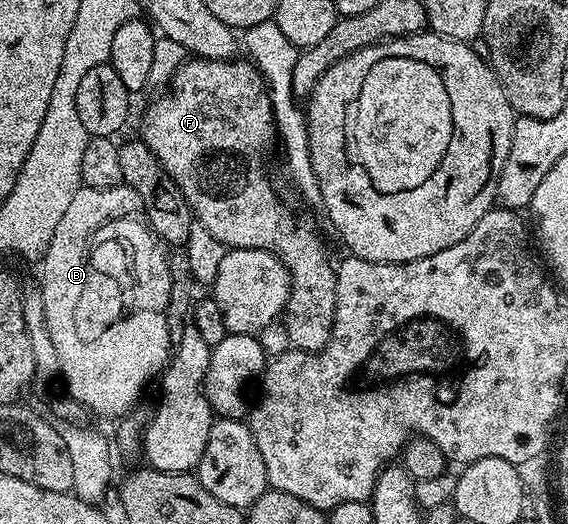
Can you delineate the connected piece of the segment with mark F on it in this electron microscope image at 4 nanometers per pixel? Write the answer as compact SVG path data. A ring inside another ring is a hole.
M198 57L186 58L185 63L173 75L167 90L161 95L149 108L145 111L145 116L141 119L141 138L151 149L151 153L155 153L155 157L163 165L163 169L175 181L175 185L179 185L179 189L183 193L183 197L189 202L189 207L193 211L194 220L200 226L207 229L207 233L211 233L211 237L215 237L215 241L219 241L226 249L238 247L239 249L263 249L272 251L274 255L278 255L281 263L289 270L291 286L289 288L289 303L283 312L283 322L287 329L287 337L290 344L298 351L322 351L328 345L330 337L333 335L333 318L335 317L335 309L337 308L337 268L334 260L329 260L329 251L325 248L325 243L321 240L321 235L317 231L305 231L305 227L301 224L301 219L297 215L292 215L287 208L281 204L281 199L277 196L277 191L273 188L273 183L269 180L269 175L265 172L265 150L269 147L269 142L278 138L277 124L273 121L273 96L269 93L269 88L264 79L261 78L260 71L252 62L246 61L244 58L234 57L232 59L203 59Z

